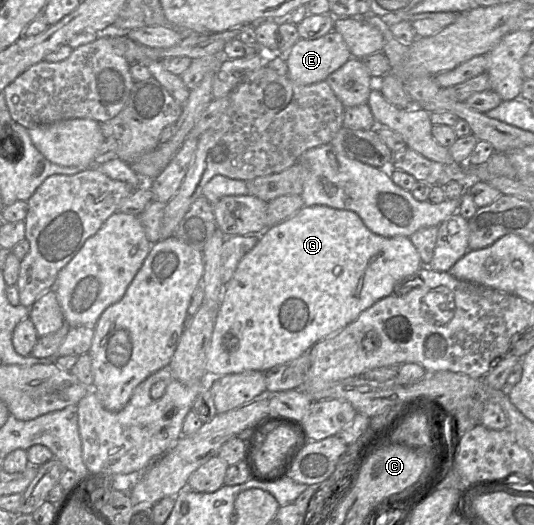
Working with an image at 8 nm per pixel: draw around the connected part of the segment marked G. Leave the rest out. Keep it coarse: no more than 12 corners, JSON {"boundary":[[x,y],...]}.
{"boundary":[[304,206],[223,287],[219,377],[298,358],[423,265]]}

